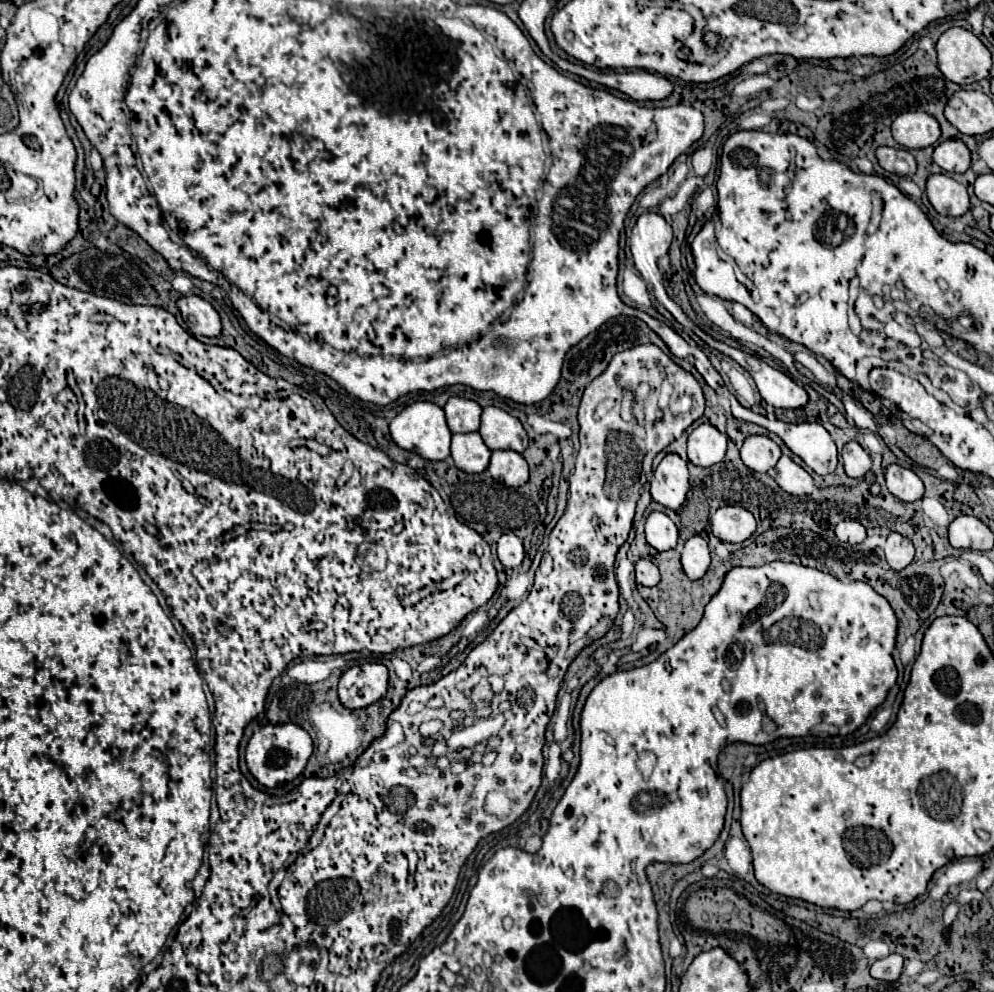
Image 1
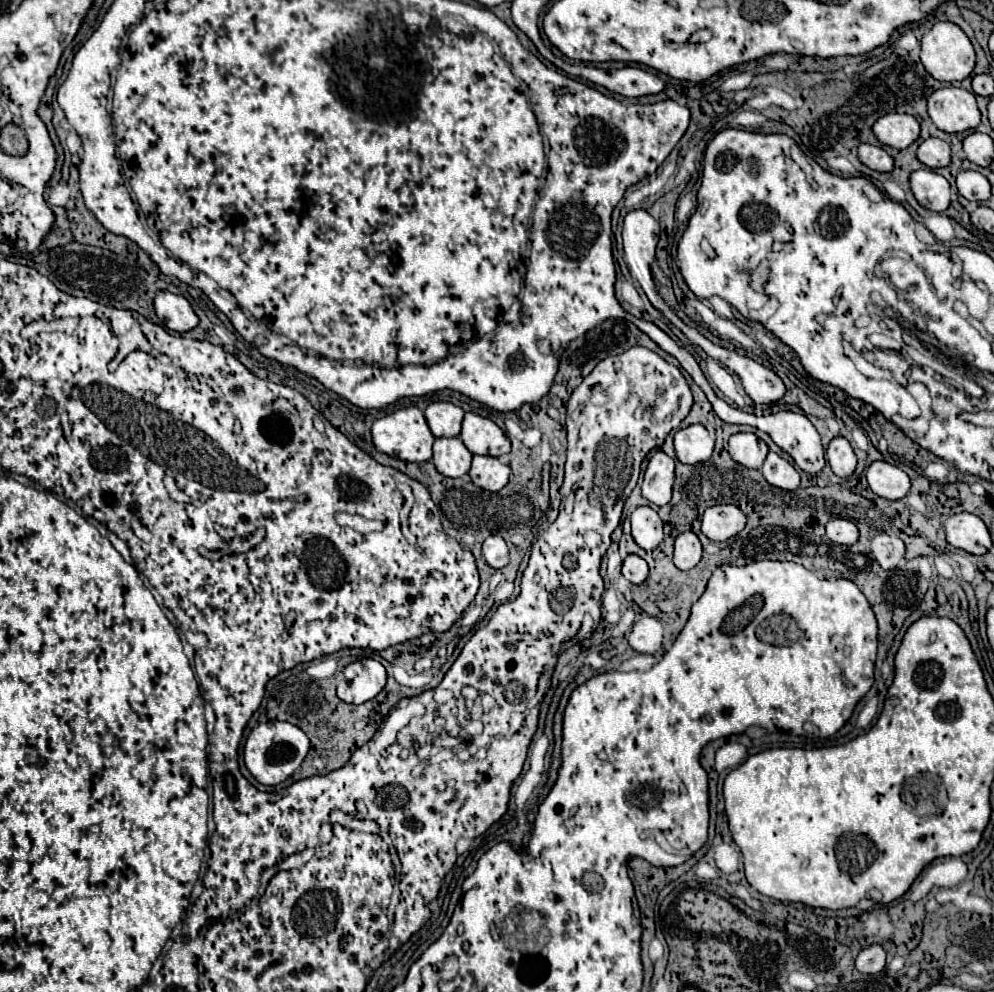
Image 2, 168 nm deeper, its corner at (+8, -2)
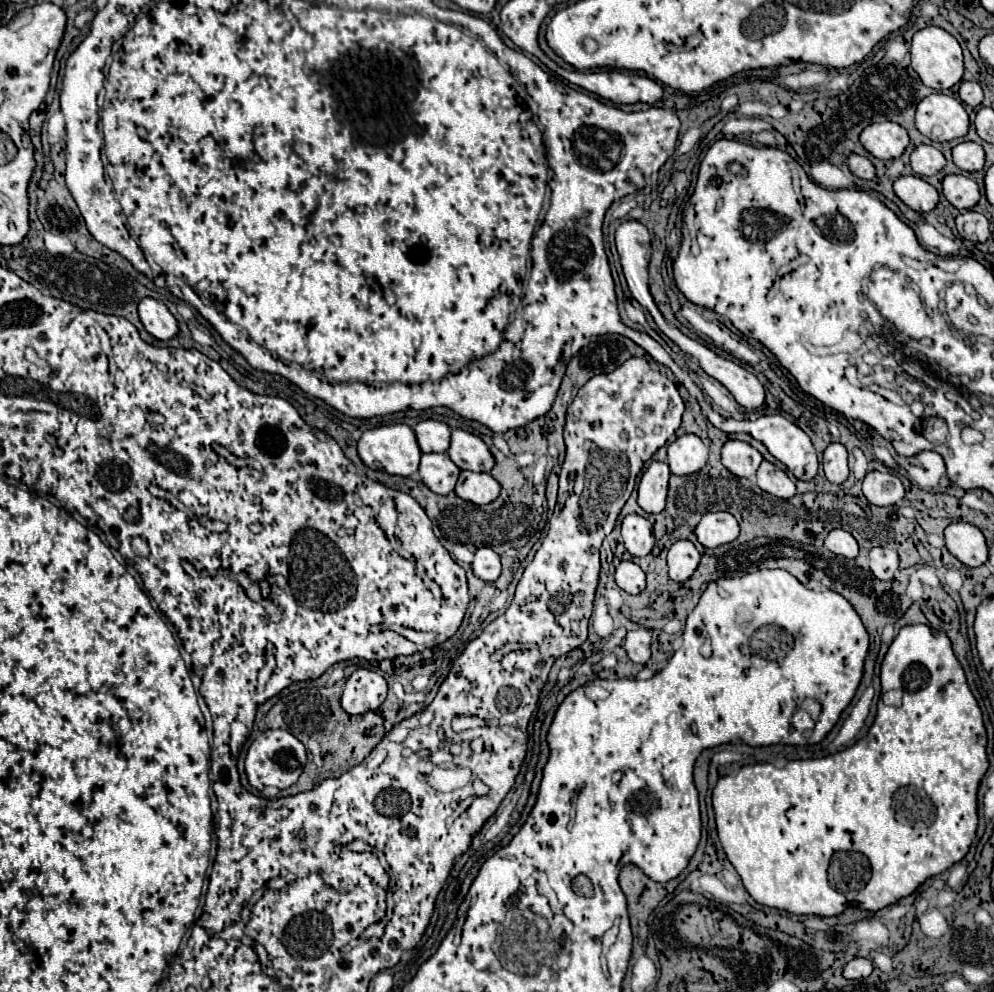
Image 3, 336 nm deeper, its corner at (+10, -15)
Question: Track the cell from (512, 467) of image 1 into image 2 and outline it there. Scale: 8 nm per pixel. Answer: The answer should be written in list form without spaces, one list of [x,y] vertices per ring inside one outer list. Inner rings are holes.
[[[475,455],[469,469],[471,481],[485,491],[501,491],[507,485],[509,475],[511,475],[509,465],[487,455]]]

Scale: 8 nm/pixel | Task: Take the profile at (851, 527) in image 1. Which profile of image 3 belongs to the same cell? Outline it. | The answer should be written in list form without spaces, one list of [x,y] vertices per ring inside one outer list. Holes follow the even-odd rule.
[[[831,530],[825,538],[825,546],[837,554],[837,556],[843,556],[843,558],[855,558],[859,548],[857,548],[857,540],[845,532],[845,530]]]

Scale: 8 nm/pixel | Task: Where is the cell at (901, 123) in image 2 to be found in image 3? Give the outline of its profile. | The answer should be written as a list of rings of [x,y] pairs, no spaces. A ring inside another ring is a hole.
[[[889,120],[867,126],[861,132],[859,140],[867,148],[867,152],[871,152],[875,158],[881,158],[881,160],[899,158],[903,150],[909,146],[907,130]]]

